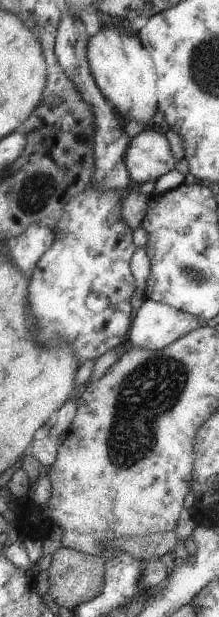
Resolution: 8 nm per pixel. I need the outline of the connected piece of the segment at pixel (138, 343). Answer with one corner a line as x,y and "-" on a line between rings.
149,298
143,299
131,322
127,345
142,350
163,350
197,327
196,316

